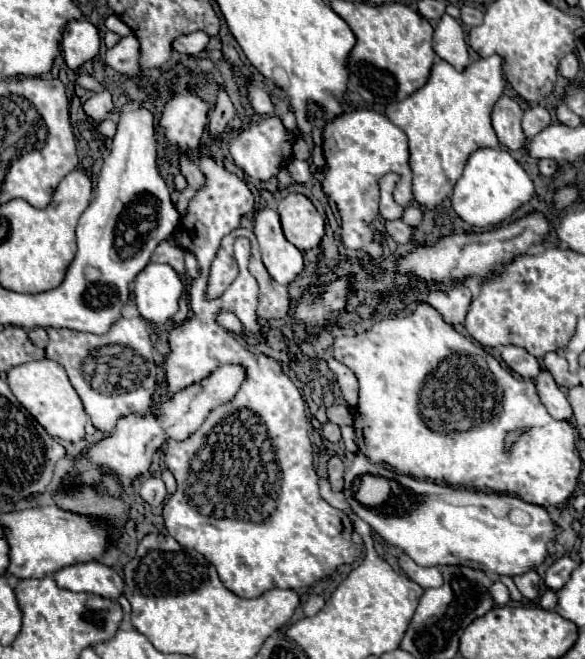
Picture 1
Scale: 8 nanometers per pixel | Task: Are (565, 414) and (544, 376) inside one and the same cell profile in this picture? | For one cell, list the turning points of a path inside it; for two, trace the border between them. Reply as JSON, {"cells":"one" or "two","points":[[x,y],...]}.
{"cells":"one","points":[[544,390]]}

